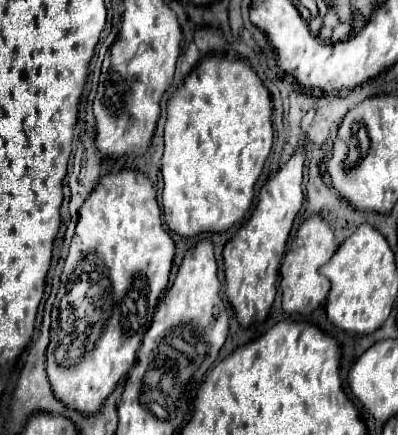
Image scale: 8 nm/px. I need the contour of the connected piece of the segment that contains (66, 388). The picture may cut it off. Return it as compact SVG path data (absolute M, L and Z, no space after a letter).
M123 169L121 173L109 173L107 177L103 177L99 181L99 187L89 195L89 201L85 201L85 205L81 207L79 213L79 221L77 221L77 229L71 241L71 249L69 255L65 259L65 267L61 273L61 285L57 291L57 299L53 303L53 311L51 311L51 343L47 347L47 375L49 375L49 383L51 389L55 393L55 397L59 401L63 401L67 407L83 413L83 415L97 415L105 403L105 399L111 395L111 391L117 387L117 383L127 377L129 369L135 363L137 357L137 349L141 345L141 339L145 335L145 331L151 325L155 307L169 283L169 273L171 273L171 265L173 265L173 253L175 253L175 245L173 239L169 237L169 233L163 229L161 225L161 211L159 211L159 203L157 203L157 193L155 187L151 185L151 181L147 177L143 177L137 169Z

